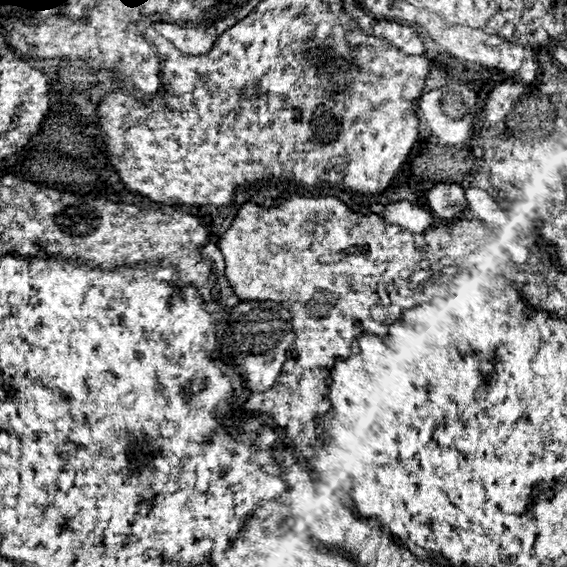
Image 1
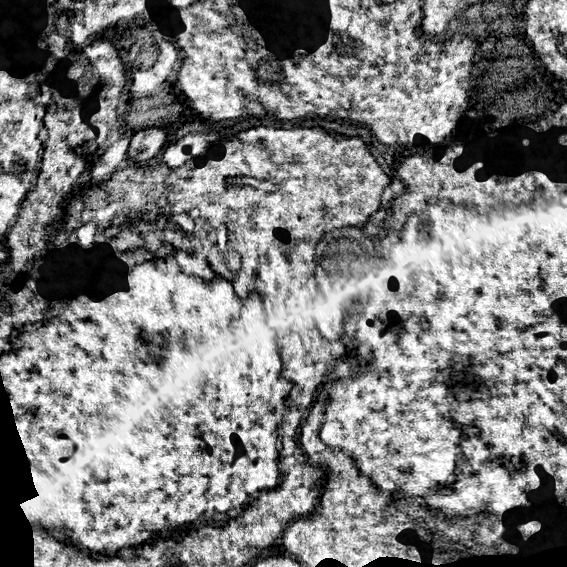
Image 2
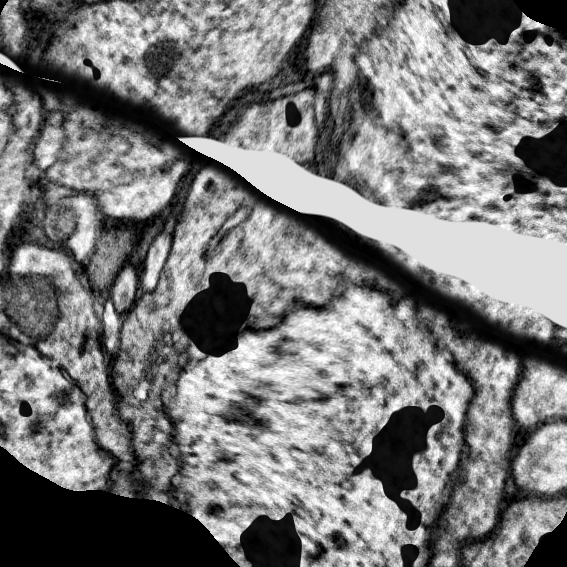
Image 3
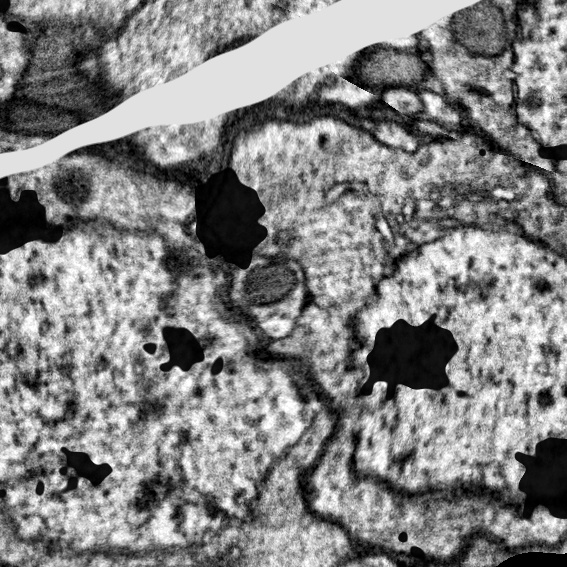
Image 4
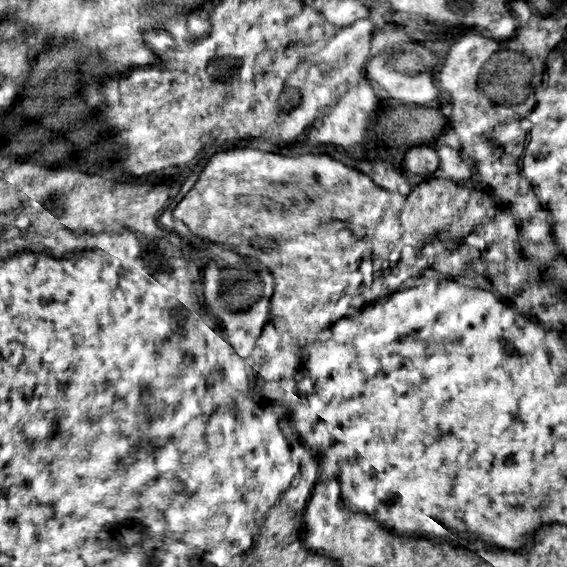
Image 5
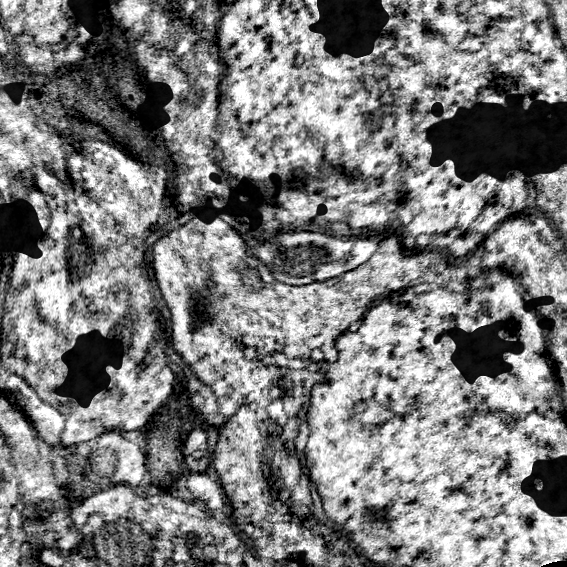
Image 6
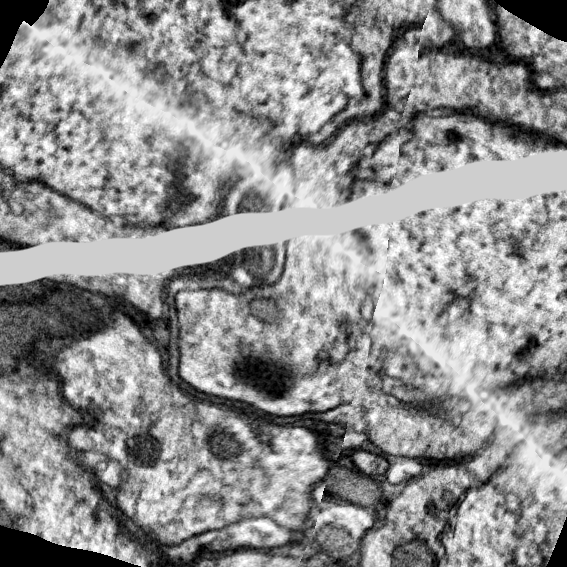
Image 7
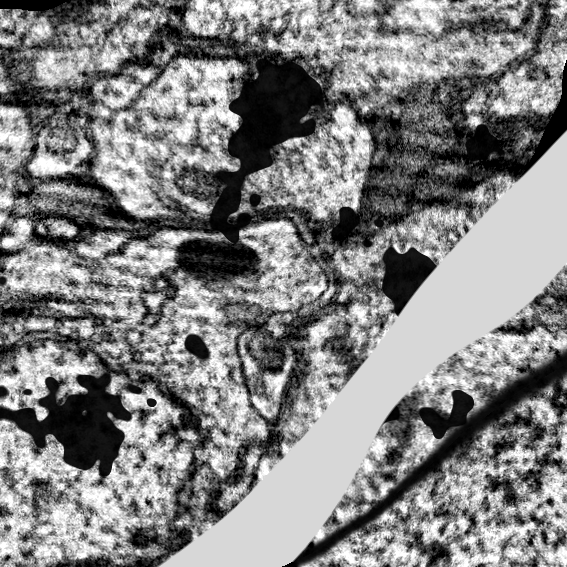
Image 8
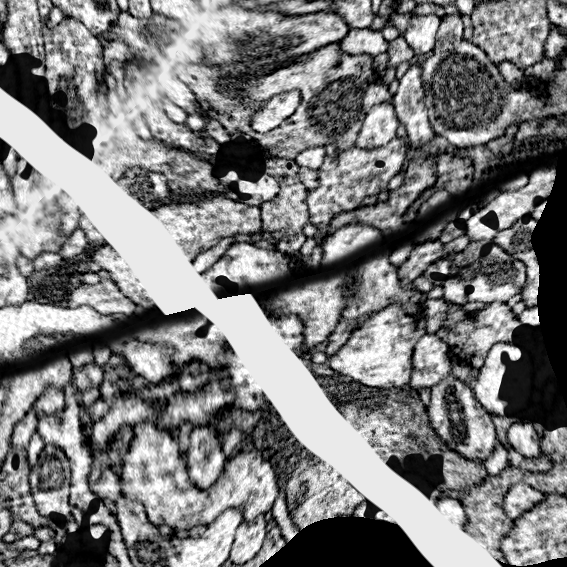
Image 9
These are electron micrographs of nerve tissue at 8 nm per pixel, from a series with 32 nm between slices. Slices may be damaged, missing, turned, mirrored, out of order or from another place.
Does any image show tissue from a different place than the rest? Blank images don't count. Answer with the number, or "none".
9

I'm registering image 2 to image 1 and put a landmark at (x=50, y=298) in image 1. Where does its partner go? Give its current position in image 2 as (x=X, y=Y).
(x=512, y=247)

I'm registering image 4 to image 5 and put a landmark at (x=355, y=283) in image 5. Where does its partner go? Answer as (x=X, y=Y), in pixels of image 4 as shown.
(x=378, y=243)

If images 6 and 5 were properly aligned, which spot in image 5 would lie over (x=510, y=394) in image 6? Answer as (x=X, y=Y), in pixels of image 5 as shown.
(x=428, y=471)

